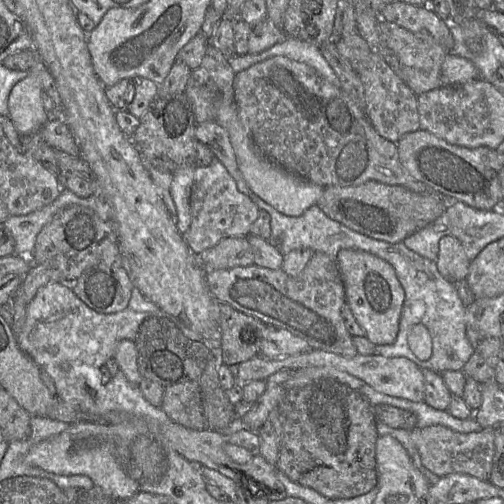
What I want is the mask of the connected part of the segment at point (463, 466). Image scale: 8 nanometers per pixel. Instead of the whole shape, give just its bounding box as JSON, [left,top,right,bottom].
[410,425,495,480]

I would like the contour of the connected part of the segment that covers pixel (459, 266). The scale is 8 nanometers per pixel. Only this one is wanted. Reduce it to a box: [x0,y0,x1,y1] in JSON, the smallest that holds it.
[435,236,471,283]

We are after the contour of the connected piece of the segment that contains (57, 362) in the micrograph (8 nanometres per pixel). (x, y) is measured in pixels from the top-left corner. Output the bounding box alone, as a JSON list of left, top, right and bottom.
[17,282,151,414]

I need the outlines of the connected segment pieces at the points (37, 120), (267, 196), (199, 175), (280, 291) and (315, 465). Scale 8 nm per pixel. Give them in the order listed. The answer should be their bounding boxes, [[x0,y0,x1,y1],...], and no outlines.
[[8,72,50,135],[215,97,324,216],[183,157,260,256],[205,252,358,358],[275,378,377,499]]

